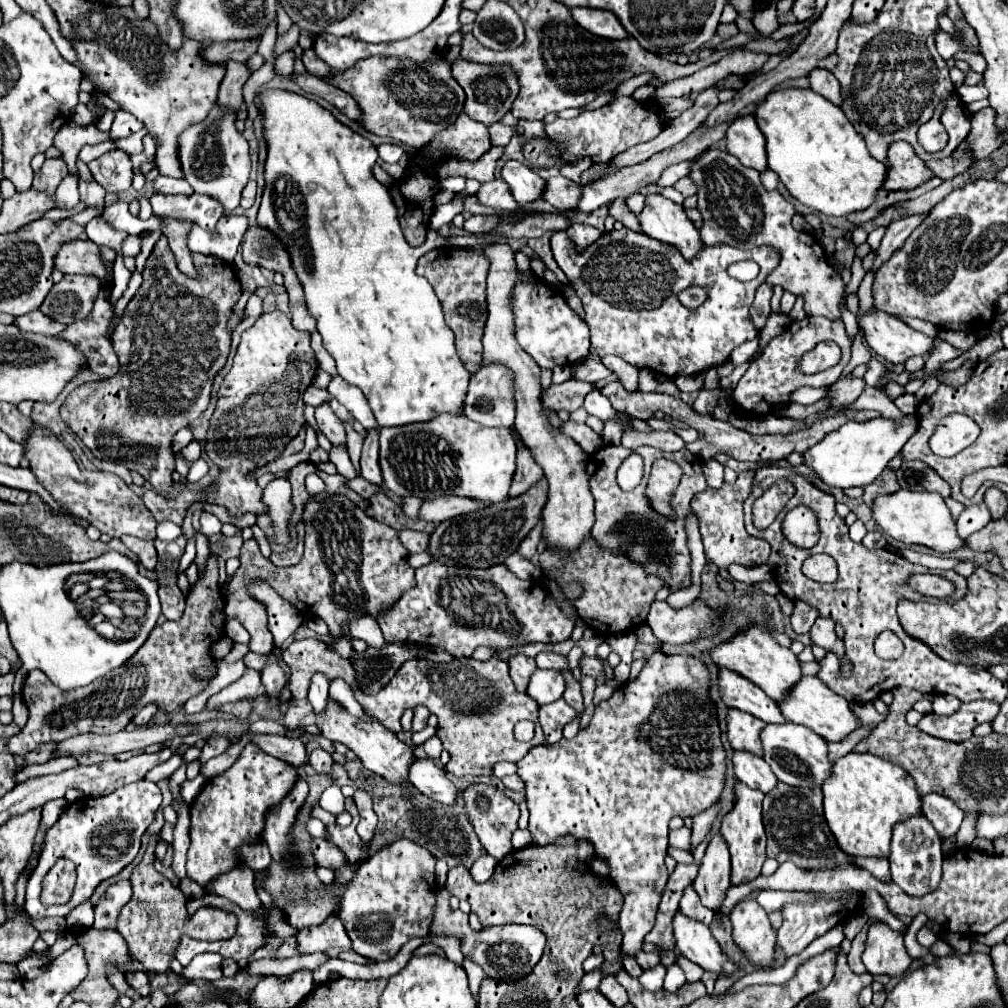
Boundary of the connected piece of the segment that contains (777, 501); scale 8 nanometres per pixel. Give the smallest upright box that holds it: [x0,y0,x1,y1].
[753,481,795,527]

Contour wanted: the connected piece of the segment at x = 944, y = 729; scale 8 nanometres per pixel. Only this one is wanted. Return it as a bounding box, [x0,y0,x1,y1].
[917,701,999,741]

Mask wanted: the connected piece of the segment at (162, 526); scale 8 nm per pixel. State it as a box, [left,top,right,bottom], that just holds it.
[157,521,181,541]

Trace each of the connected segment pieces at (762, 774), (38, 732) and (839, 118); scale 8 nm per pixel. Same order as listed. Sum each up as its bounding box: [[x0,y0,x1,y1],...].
[[733,751,777,793],[9,553,225,757],[725,87,885,217]]

